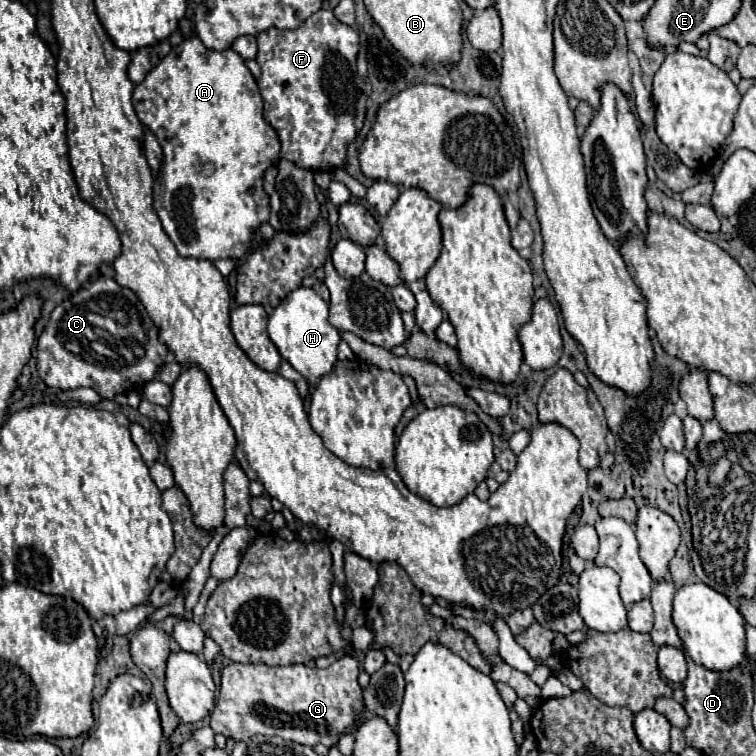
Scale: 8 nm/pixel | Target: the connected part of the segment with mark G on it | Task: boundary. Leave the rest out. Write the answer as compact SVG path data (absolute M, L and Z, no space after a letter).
M343 656L321 670L305 664L267 666L229 662L221 670L221 688L211 710L211 728L215 734L233 736L237 742L265 734L281 736L303 746L337 746L343 734L359 726L363 696L357 676L359 662L353 656Z

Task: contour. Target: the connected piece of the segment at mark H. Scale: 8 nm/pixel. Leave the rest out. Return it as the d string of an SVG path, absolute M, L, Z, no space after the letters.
M299 286L287 292L283 302L279 302L269 316L269 338L277 346L283 360L287 360L297 372L301 372L309 384L317 384L319 378L329 374L333 364L337 362L337 346L341 334L329 324L327 314L329 306L323 302L323 298L313 288Z

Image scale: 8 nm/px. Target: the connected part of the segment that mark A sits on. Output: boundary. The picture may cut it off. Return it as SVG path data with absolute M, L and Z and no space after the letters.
M195 36L183 40L179 46L175 46L161 62L159 66L155 66L141 84L137 84L135 88L135 94L133 94L133 106L135 106L135 112L141 120L141 124L151 130L157 138L157 142L161 144L163 148L163 166L161 166L161 172L157 176L157 184L154 185L154 202L155 208L167 236L171 238L171 242L177 246L179 254L181 256L193 256L193 258L207 258L211 262L215 260L221 260L221 258L235 258L235 256L245 256L247 254L247 246L251 242L251 236L253 236L253 230L261 224L261 222L267 222L270 217L270 205L269 196L263 189L263 174L269 166L277 164L279 162L279 138L277 138L277 132L265 122L263 118L263 98L257 90L257 82L255 78L251 76L251 72L247 70L245 66L245 60L239 58L239 54L235 54L235 50L223 50L223 52L215 52L215 50L209 50L201 44L201 40Z

